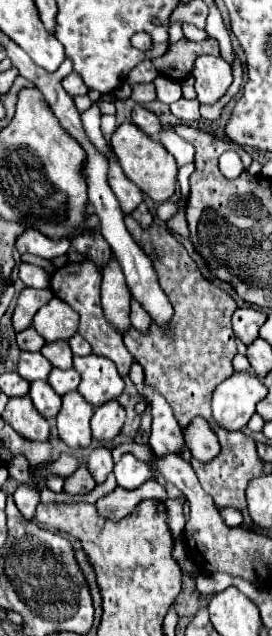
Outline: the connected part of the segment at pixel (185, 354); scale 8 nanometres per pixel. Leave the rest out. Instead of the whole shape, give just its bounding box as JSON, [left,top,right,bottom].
[123,219,237,429]

